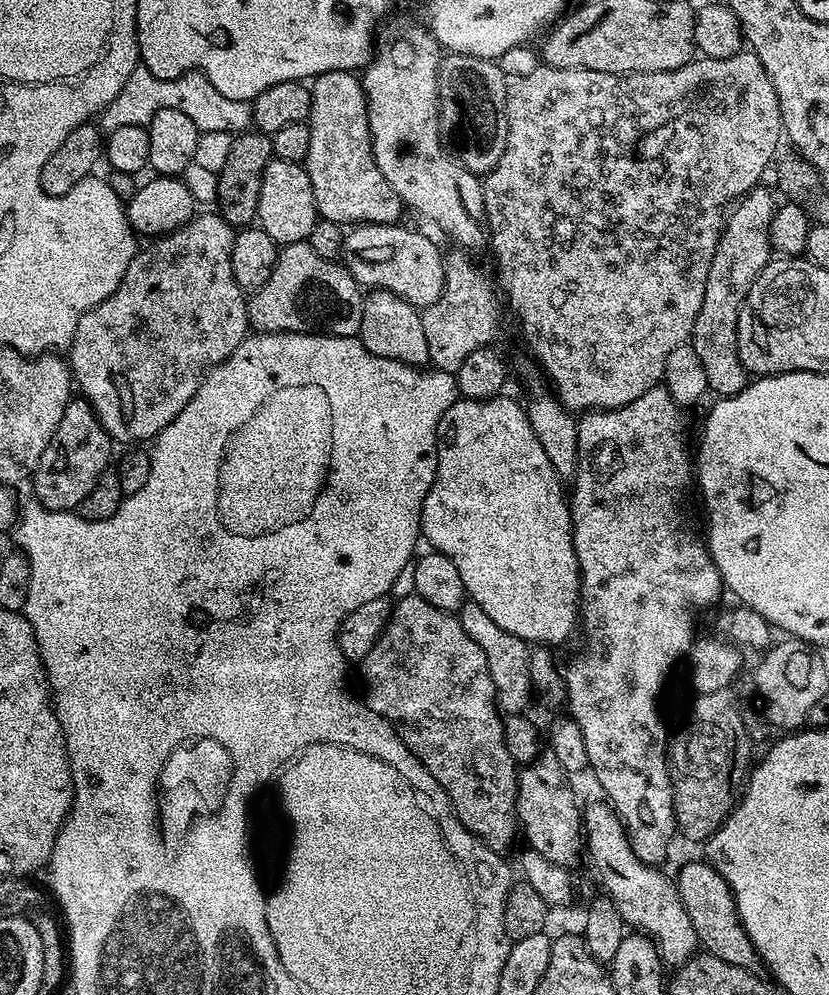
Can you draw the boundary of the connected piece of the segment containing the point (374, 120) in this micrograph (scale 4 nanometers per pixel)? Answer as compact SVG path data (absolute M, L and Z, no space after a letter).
M385 19L379 25L374 40L372 62L362 72L364 97L368 100L368 125L372 135L372 153L382 178L390 182L401 205L413 208L420 216L433 220L452 240L457 240L464 250L487 249L490 244L488 218L484 214L484 185L481 177L474 175L459 159L444 149L440 137L440 61L442 49L432 35L427 23L416 20Z

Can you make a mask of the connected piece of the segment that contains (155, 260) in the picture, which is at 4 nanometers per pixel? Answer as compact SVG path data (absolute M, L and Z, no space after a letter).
M212 214L212 216L194 215L188 223L180 228L153 239L150 243L153 244L149 248L141 247L137 251L136 257L130 262L130 266L124 275L124 281L114 290L114 294L110 294L101 304L94 306L86 314L82 314L82 318L78 322L78 330L74 330L74 338L70 345L70 353L72 352L70 367L74 384L79 395L90 402L90 406L99 416L106 434L112 437L113 441L145 440L148 442L155 438L163 428L170 426L170 422L174 422L174 418L178 418L182 406L186 406L186 402L190 402L190 398L194 398L194 394L205 376L213 368L217 368L226 358L230 358L230 354L234 354L237 346L244 341L245 336L249 335L246 293L238 286L232 265L232 247L235 237L236 232L232 225L227 224L219 214Z

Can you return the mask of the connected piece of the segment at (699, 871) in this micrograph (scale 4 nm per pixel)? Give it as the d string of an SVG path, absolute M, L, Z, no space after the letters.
M688 862L676 873L679 897L691 918L697 943L707 955L721 958L722 961L740 968L755 969L760 959L743 924L737 897L719 869L708 864Z

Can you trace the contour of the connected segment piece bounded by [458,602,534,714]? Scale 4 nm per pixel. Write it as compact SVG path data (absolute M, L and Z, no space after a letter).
M465 602L458 611L462 630L470 634L470 638L478 645L478 650L486 654L486 666L490 670L490 678L494 682L496 703L505 713L520 714L525 711L531 700L534 700L532 683L530 682L530 645L527 640L510 634L510 630L502 630L482 606Z

